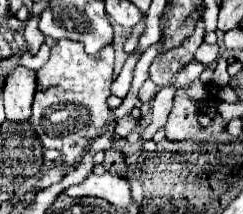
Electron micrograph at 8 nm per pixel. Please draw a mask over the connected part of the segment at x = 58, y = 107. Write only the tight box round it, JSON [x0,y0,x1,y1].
[30,40,112,168]

